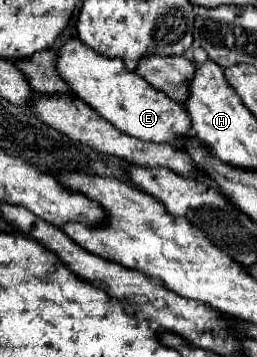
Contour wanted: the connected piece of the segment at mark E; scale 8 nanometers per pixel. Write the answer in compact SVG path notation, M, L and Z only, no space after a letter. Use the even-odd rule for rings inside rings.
M73 37L59 51L57 69L69 87L73 87L73 93L109 123L113 123L121 133L153 143L175 143L191 137L191 119L187 117L189 113L183 109L183 105L153 89L141 75L127 71L121 59L97 55L93 49Z

